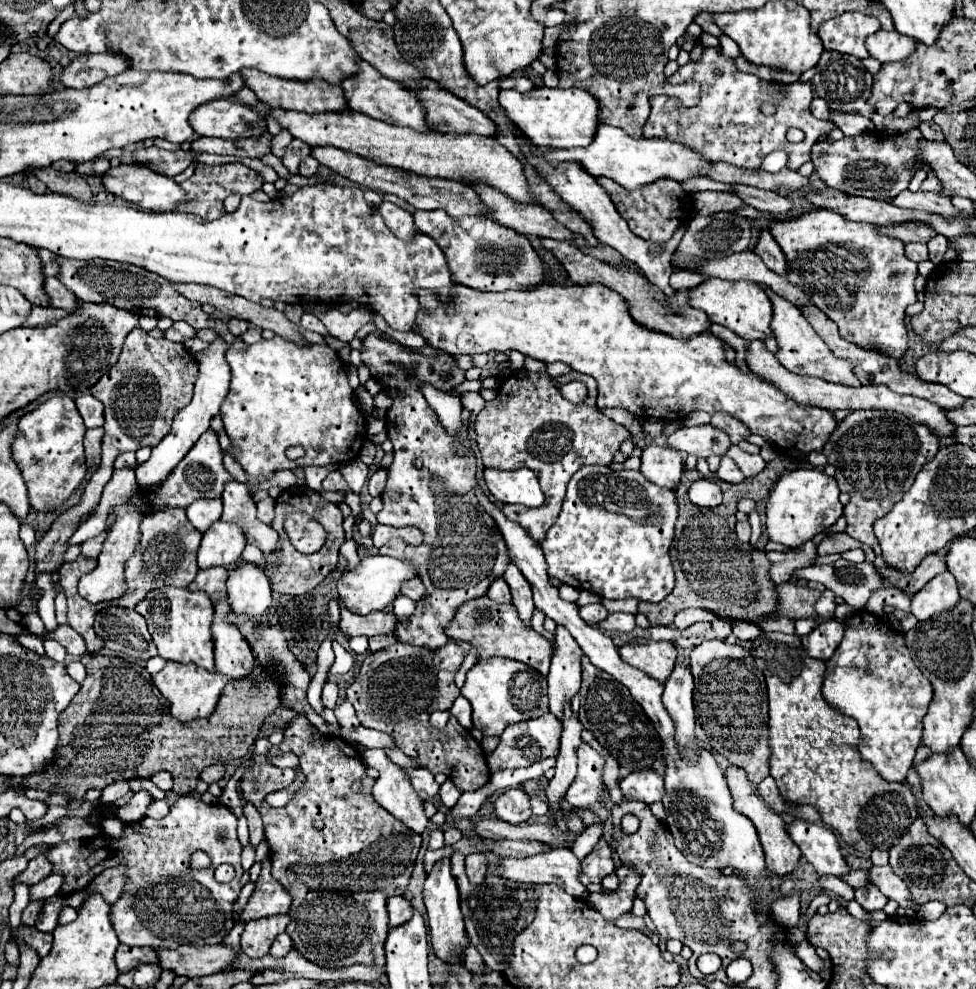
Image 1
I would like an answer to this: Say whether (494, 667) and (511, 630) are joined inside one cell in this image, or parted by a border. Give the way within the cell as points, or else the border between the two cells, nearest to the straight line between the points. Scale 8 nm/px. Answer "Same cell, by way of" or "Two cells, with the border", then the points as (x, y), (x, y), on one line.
Two cells, with the border (479, 659), (489, 659), (490, 657), (498, 656), (507, 660), (519, 661), (533, 667), (536, 671), (540, 672), (542, 677), (546, 678)

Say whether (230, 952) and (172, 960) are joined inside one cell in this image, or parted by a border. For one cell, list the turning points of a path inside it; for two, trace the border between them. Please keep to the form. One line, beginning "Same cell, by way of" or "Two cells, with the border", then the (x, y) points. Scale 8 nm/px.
Same cell, by way of (200, 956)

